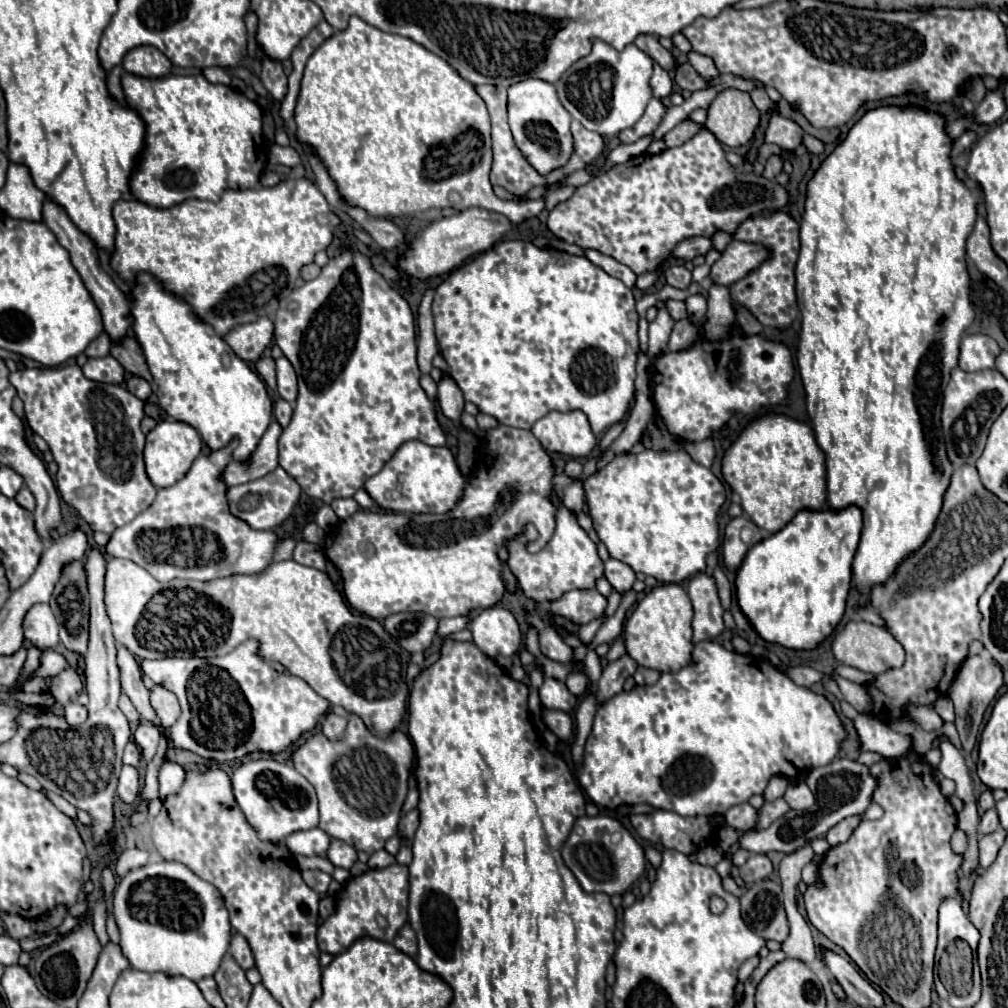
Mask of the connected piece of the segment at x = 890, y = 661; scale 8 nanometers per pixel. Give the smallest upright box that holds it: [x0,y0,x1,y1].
[833,621,905,675]

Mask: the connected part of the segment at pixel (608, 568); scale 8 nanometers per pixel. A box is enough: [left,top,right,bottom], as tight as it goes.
[605,559,635,595]

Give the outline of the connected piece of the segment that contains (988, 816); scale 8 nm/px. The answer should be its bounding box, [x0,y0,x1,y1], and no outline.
[979,809,999,835]

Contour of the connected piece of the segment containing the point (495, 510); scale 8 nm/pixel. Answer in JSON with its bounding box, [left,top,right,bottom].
[325,425,555,619]

